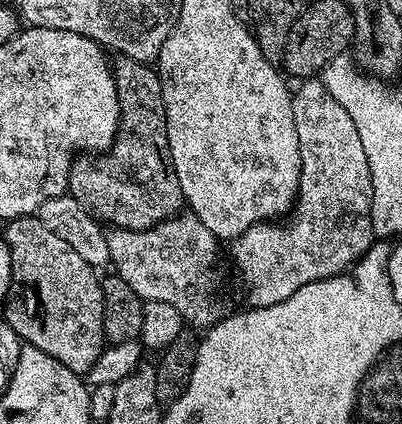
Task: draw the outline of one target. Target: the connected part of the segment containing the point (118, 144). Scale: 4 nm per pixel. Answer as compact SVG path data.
M116 59L119 60L114 60L113 70L119 94L119 131L110 151L94 157L76 158L71 165L67 191L104 224L144 231L178 216L184 206L183 194L169 153L159 72L154 66L136 59Z

